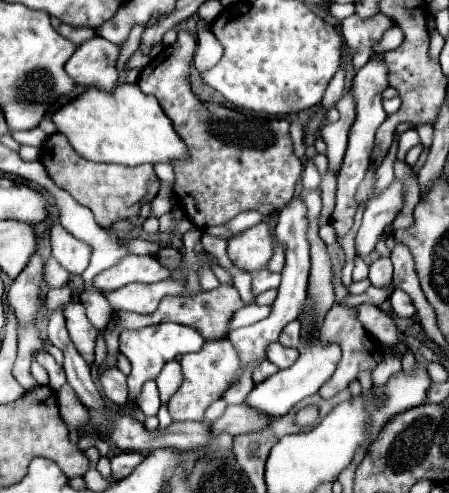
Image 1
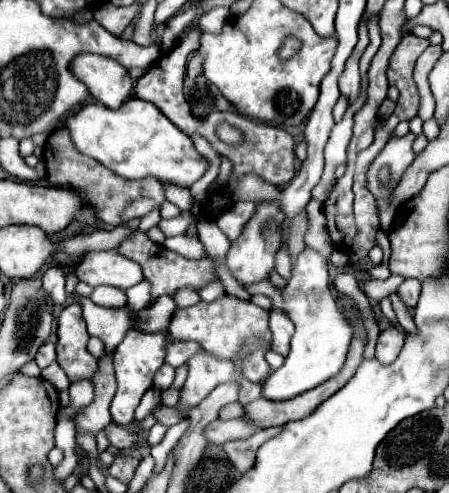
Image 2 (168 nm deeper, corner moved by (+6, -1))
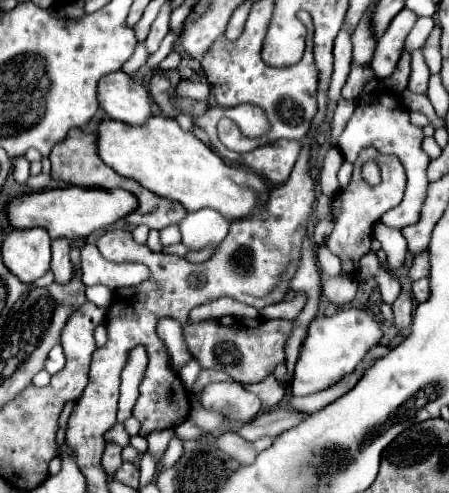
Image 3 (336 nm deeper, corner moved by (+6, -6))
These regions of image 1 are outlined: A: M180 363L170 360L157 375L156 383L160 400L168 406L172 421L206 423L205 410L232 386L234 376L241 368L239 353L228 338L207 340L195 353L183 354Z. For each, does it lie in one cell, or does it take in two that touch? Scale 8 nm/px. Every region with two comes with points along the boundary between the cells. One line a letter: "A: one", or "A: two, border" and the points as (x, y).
A: two, border (180, 363), (181, 381), (166, 403)

